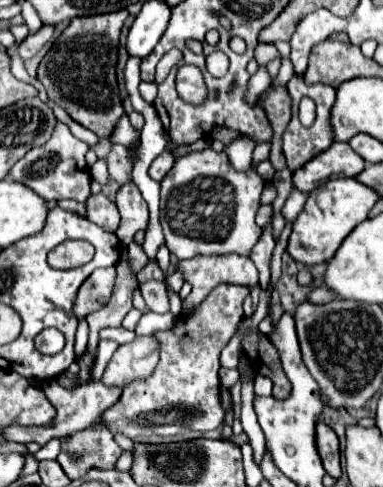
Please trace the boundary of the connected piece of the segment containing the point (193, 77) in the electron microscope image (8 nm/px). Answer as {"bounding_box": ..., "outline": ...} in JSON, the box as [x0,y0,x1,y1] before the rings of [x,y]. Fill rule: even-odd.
{"bounding_box":[177,65,205,103],"outline":[[[183,65],[177,73],[177,93],[189,103],[201,103],[205,99],[205,83],[201,71],[195,65]]]}

